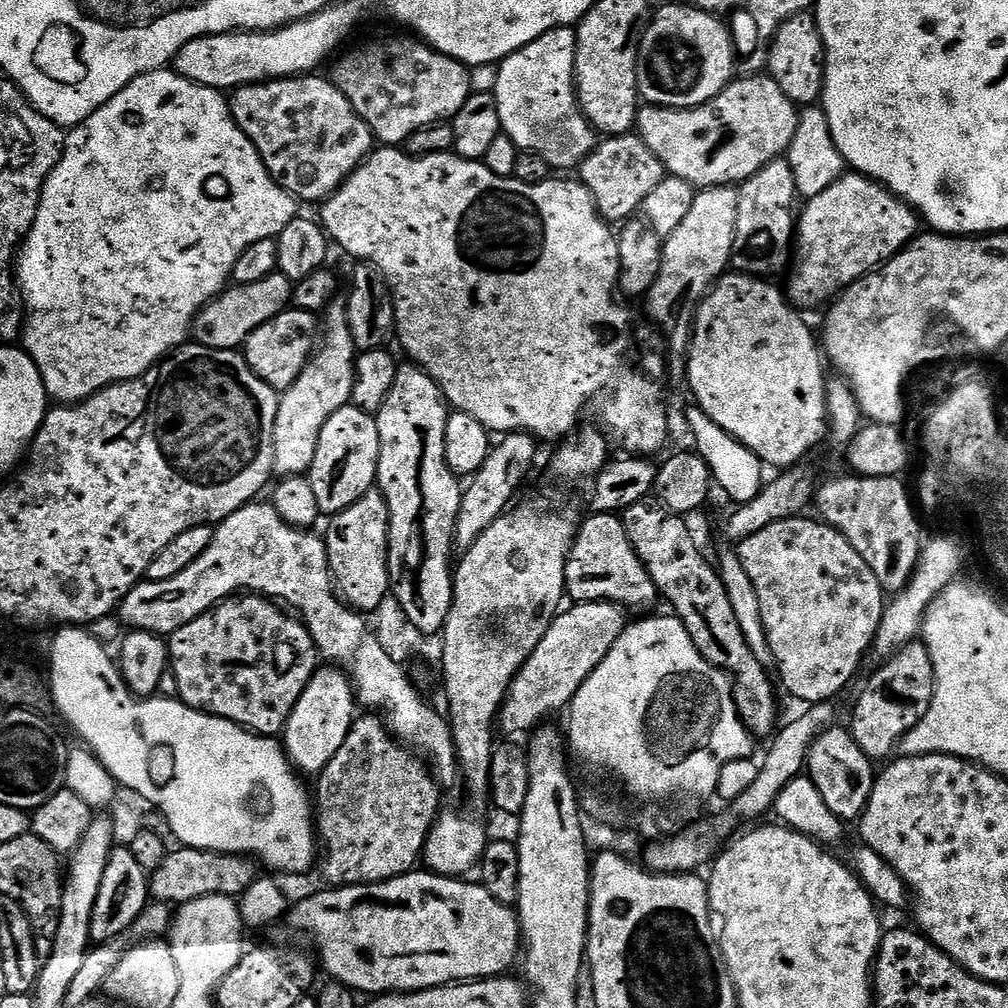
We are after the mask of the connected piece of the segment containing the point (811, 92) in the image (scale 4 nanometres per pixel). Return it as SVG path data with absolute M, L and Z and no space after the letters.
M811 11L799 12L786 22L776 31L775 36L770 41L770 47L766 52L766 72L772 77L778 86L782 86L782 94L790 98L798 106L812 106L823 97L824 94L824 43L822 34L816 25L816 17Z

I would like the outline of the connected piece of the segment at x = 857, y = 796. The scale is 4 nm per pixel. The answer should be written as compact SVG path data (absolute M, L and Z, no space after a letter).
M840 727L829 728L812 743L812 749L808 751L806 775L814 782L814 786L818 786L822 802L826 802L826 806L830 806L830 810L834 810L840 820L851 822L866 810L877 773L872 772L873 761L868 759L862 746L854 742L851 731L847 727Z

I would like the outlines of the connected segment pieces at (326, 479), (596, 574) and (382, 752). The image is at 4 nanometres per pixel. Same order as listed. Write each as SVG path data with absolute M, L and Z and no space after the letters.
M349 406L330 414L330 422L322 426L322 434L318 438L318 454L314 454L312 471L307 473L321 513L335 514L346 510L354 506L358 498L373 491L379 457L380 435L373 413Z
M592 514L585 524L576 530L576 541L566 562L564 590L567 599L585 604L595 600L607 600L625 609L648 608L658 593L646 566L630 546L630 538L624 529L624 521L616 514Z
M364 715L352 721L346 742L318 773L316 792L314 788L314 827L322 845L324 876L332 886L377 884L413 871L421 863L428 831L442 811L442 789L431 767L417 753L405 748L379 715Z

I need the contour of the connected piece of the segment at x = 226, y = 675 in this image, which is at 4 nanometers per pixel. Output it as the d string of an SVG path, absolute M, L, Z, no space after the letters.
M259 594L229 596L206 614L194 618L194 622L186 622L182 630L167 637L166 643L170 670L178 686L178 699L183 704L241 724L260 736L276 738L283 733L294 706L298 706L298 698L302 698L302 690L306 690L318 667L316 643L303 620Z

